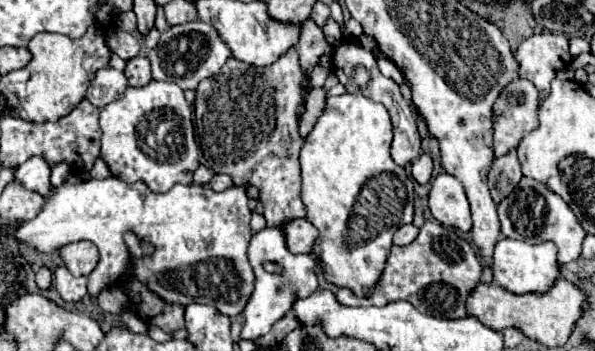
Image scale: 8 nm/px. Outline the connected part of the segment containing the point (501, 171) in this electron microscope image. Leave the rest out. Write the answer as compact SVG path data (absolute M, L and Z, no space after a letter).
M516 149L508 151L508 155L504 157L496 157L488 171L488 185L490 185L492 199L500 203L504 197L508 197L516 187L516 183L520 181L520 177L522 177L522 171L516 157Z

